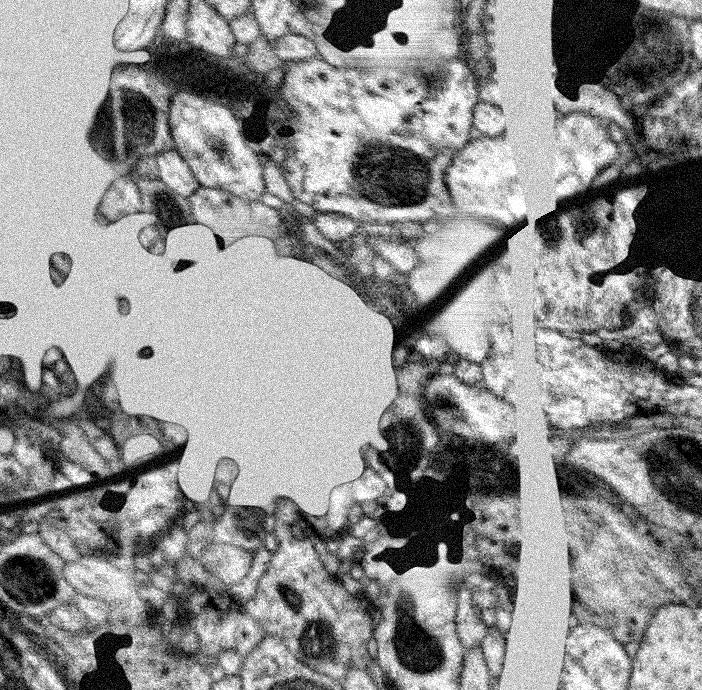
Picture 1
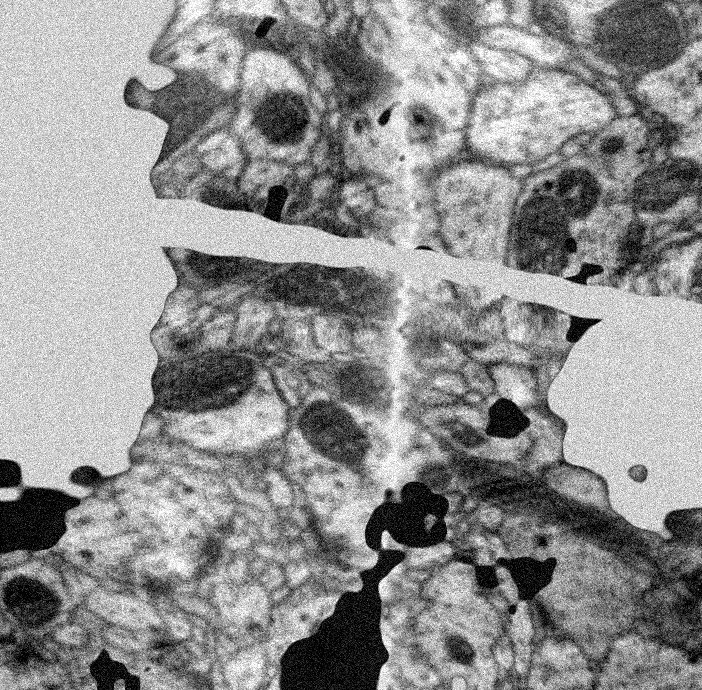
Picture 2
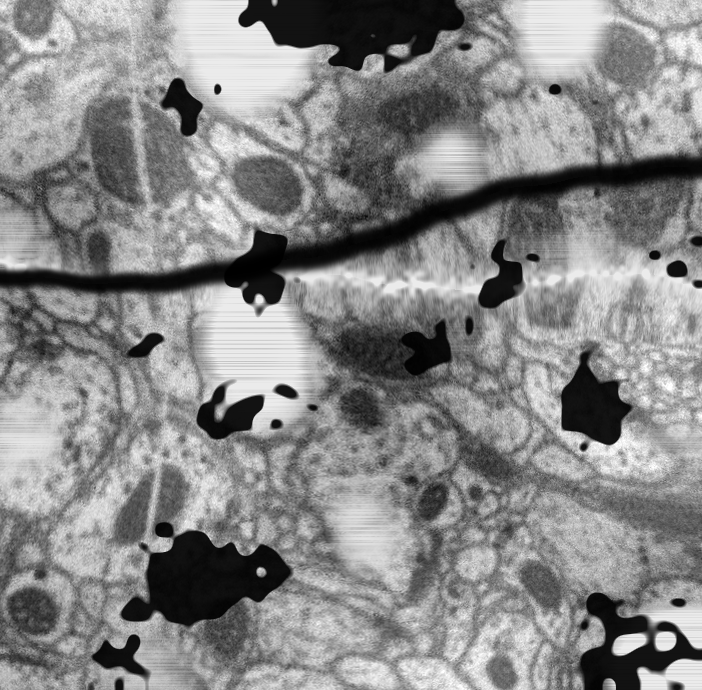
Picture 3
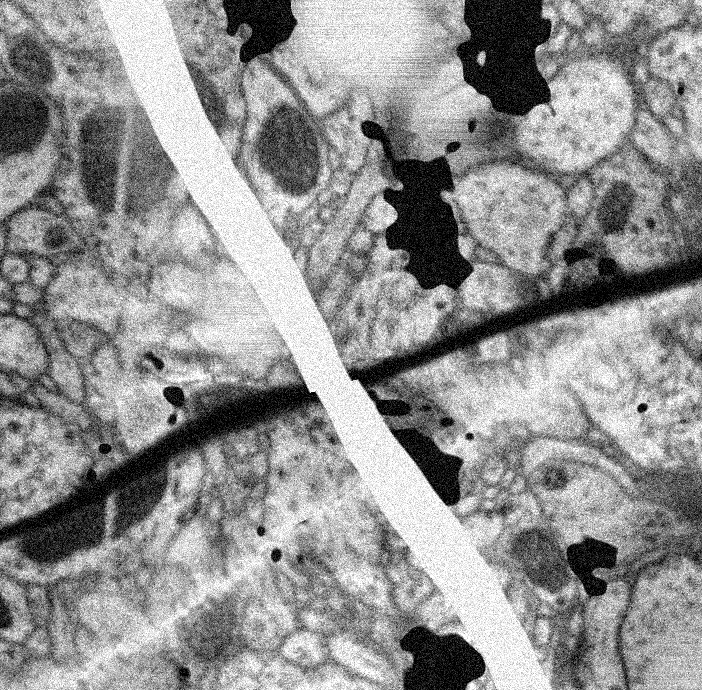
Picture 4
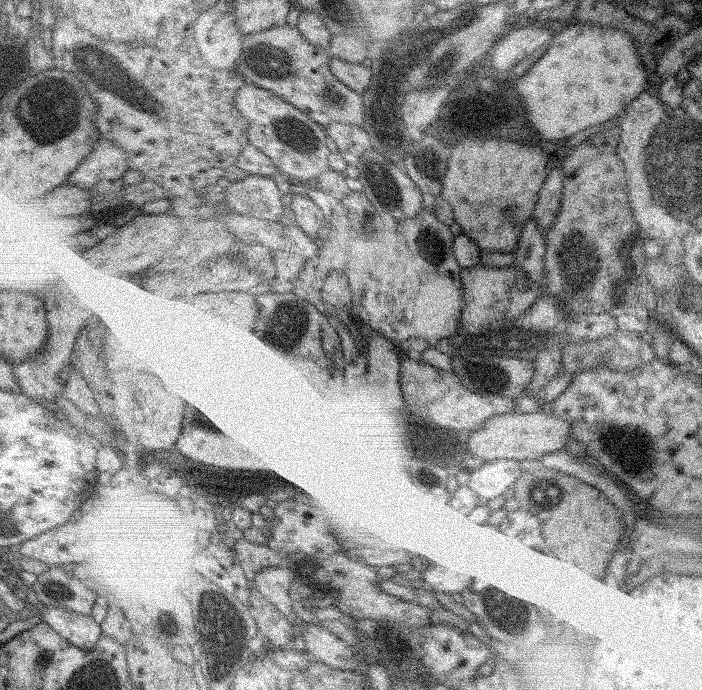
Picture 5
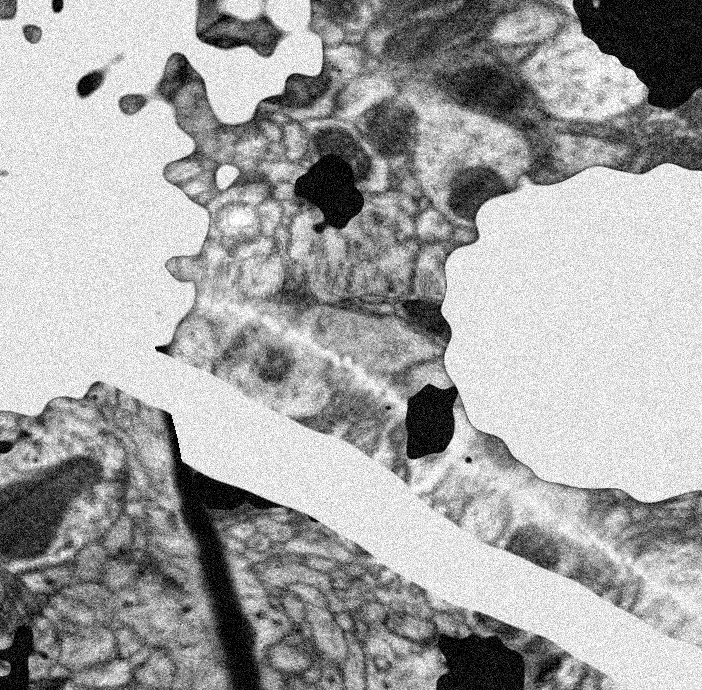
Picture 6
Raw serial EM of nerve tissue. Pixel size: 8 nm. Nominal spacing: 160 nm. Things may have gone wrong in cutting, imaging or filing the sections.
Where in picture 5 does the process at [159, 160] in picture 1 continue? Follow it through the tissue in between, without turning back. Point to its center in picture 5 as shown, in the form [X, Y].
[256, 162]

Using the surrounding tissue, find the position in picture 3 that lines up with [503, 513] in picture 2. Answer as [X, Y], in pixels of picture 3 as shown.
[527, 510]

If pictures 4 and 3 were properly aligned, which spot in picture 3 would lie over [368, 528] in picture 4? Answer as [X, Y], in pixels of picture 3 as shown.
[423, 542]

